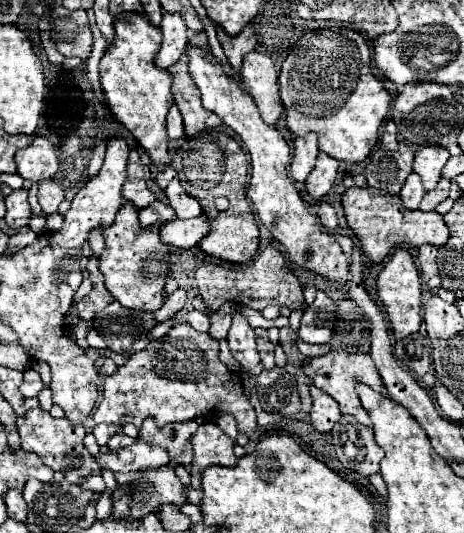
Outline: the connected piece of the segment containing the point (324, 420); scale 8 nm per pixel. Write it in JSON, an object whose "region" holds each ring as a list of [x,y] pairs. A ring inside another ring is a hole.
{"region":[[[310,387],[310,395],[312,395],[312,411],[310,411],[310,421],[314,425],[316,431],[320,433],[328,433],[332,429],[332,425],[338,421],[340,417],[340,409],[338,403],[324,393],[318,387]]]}

